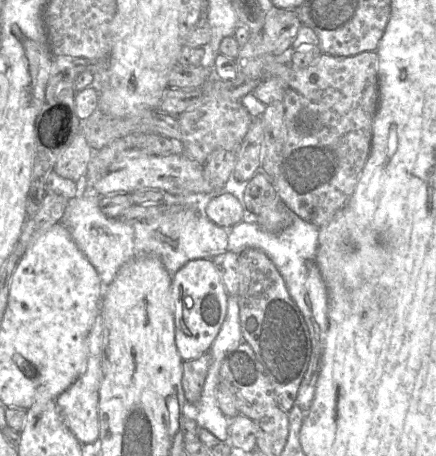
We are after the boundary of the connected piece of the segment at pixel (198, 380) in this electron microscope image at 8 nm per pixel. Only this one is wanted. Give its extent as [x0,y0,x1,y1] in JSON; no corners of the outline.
[182,352,210,402]

